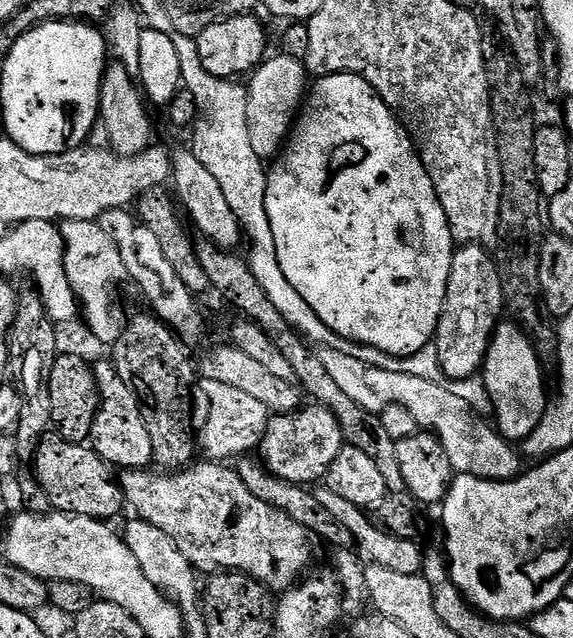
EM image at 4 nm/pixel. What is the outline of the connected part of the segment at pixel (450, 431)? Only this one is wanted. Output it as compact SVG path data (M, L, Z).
M320 349L318 356L321 364L328 369L329 376L333 376L341 387L341 392L345 392L353 404L361 404L365 412L379 415L390 406L409 408L420 427L424 431L434 432L441 444L445 444L445 453L449 455L449 464L453 464L456 475L468 474L494 482L508 482L510 478L519 477L520 455L516 447L486 417L475 414L473 408L461 400L461 396L453 396L443 382L421 380L421 376L405 376L405 372L385 372L385 368L373 368L373 364L365 364L365 360L356 360L336 350Z

